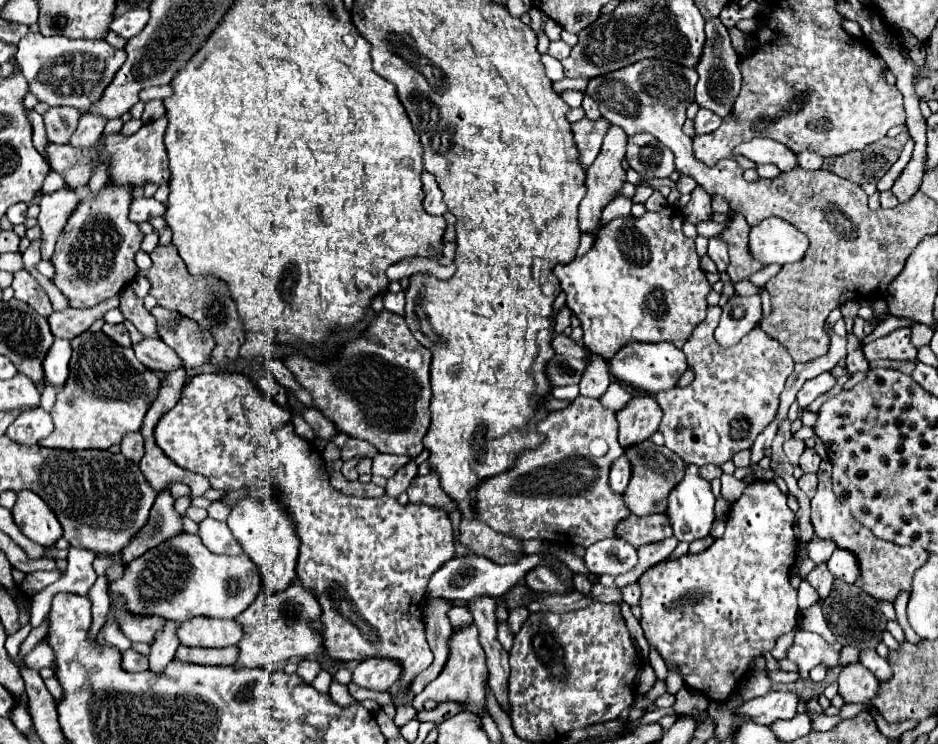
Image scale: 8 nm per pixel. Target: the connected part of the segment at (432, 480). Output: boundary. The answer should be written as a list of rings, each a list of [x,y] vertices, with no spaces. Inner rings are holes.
[[[429,472],[427,476],[417,476],[413,478],[411,486],[407,488],[409,500],[415,504],[431,504],[443,510],[455,510],[455,502],[439,488],[439,476],[435,472]]]

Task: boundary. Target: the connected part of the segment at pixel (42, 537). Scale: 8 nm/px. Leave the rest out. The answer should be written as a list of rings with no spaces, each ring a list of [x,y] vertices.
[[[23,490],[17,494],[17,502],[11,512],[13,512],[13,522],[17,524],[17,528],[29,540],[33,540],[45,548],[53,546],[63,536],[57,516],[31,490]]]

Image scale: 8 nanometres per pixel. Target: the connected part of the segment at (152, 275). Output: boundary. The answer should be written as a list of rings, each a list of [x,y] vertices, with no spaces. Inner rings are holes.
[[[159,244],[151,252],[151,260],[153,260],[153,268],[147,270],[147,272],[141,272],[151,282],[151,292],[149,294],[157,298],[159,306],[175,310],[175,312],[195,320],[201,328],[209,330],[213,334],[215,342],[217,342],[217,346],[211,354],[211,364],[219,370],[225,370],[229,364],[233,364],[239,358],[239,348],[245,342],[243,324],[239,322],[235,302],[231,300],[227,288],[223,284],[215,284],[211,278],[191,276],[173,244],[169,244],[169,246]]]

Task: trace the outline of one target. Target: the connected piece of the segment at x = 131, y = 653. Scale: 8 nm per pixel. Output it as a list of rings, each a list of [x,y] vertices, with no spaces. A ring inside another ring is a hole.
[[[127,650],[121,654],[121,668],[127,672],[143,672],[147,670],[147,658],[137,654],[135,650]]]

